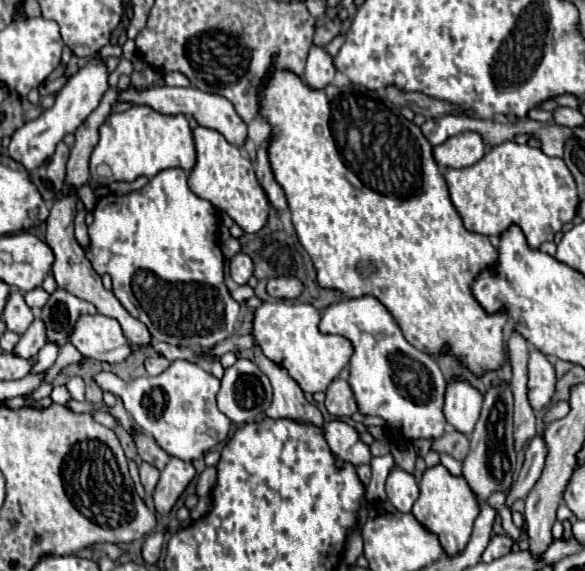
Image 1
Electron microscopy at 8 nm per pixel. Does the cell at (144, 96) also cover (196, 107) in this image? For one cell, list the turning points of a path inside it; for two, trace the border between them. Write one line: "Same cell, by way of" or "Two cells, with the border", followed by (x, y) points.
Same cell, by way of (185, 95)

